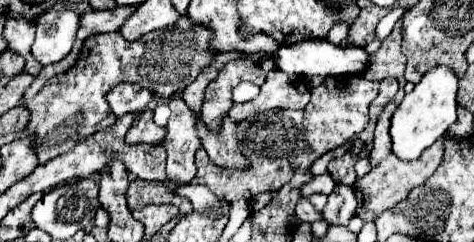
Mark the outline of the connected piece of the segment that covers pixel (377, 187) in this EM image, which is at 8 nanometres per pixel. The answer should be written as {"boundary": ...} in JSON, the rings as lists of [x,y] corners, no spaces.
{"boundary":[[[438,140],[438,144],[432,144],[418,160],[398,160],[396,155],[391,153],[378,166],[373,168],[368,174],[361,179],[356,180],[353,184],[354,192],[356,192],[356,200],[358,200],[358,208],[356,214],[364,220],[364,222],[374,222],[384,210],[392,208],[394,204],[398,204],[400,200],[404,200],[410,192],[410,188],[420,186],[422,182],[428,180],[428,176],[438,168],[440,160],[442,160],[444,148],[442,148],[442,140]]]}

